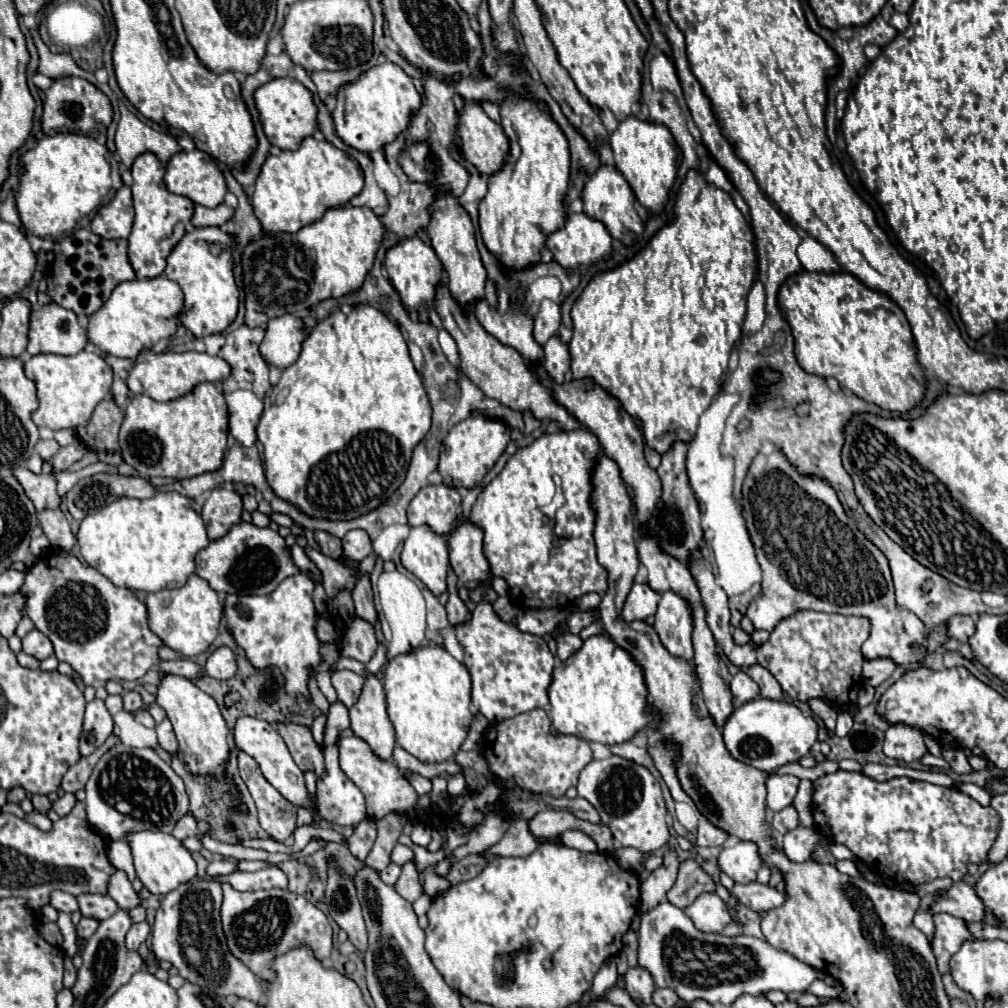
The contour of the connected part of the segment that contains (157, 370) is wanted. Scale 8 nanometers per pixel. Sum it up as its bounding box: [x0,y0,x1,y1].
[128,351,230,401]

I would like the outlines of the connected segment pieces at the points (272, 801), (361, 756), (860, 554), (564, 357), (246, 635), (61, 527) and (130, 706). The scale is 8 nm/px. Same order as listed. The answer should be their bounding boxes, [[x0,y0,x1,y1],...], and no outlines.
[[238,753,296,841],[338,735,418,819],[742,451,926,669],[544,335,570,385],[224,575,324,699],[38,509,76,551],[124,691,142,713]]

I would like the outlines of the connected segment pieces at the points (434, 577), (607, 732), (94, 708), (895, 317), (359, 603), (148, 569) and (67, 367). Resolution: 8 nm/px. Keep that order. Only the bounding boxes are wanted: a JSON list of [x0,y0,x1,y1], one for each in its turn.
[[402,527,450,597],[548,633,650,745],[80,699,114,755],[778,271,926,415],[352,575,376,623],[76,493,210,593],[24,351,112,429]]

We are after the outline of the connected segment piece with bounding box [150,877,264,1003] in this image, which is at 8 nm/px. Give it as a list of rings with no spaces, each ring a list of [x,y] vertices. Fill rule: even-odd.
[[[192,879],[190,883],[180,885],[176,891],[168,893],[162,899],[160,909],[156,911],[156,921],[152,927],[152,953],[156,961],[168,961],[178,969],[180,977],[188,983],[208,987],[220,997],[236,995],[260,1003],[264,991],[260,981],[228,951],[224,939],[224,929],[220,923],[220,905],[222,905],[222,887],[212,879]]]

